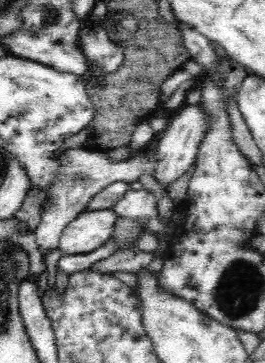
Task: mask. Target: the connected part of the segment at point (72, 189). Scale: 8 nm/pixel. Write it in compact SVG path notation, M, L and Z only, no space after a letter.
M83 146L77 149L68 149L64 152L64 163L60 167L60 177L58 177L56 185L47 193L47 197L52 198L52 206L41 214L42 222L35 231L35 242L44 264L46 256L58 250L59 239L63 230L78 217L81 211L80 207L84 207L99 190L116 181L124 181L128 185L132 184L143 173L153 175L157 157L149 157L148 150L136 154L136 157L129 157L122 163L109 161L102 152L96 149L84 149Z

